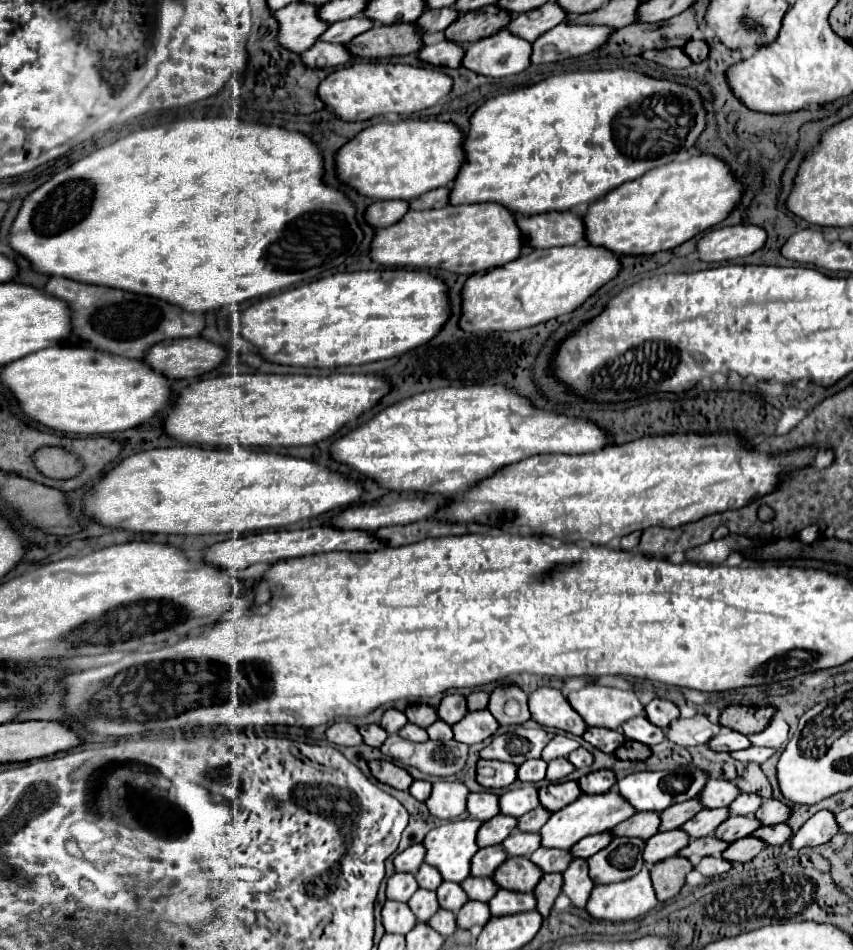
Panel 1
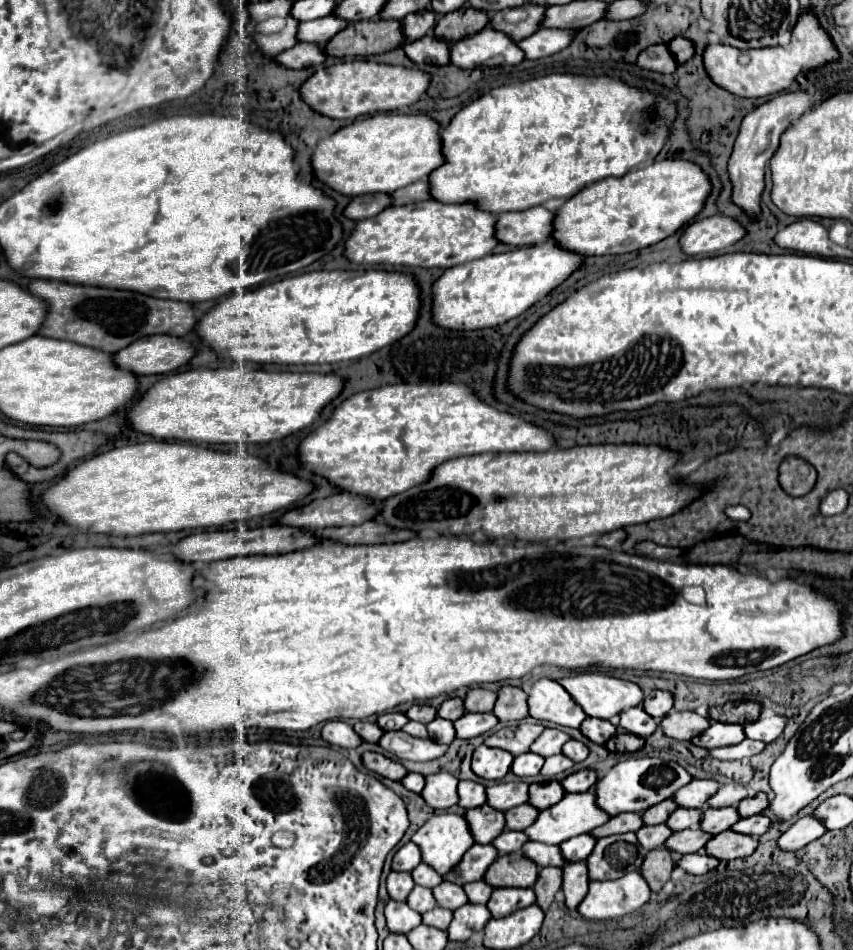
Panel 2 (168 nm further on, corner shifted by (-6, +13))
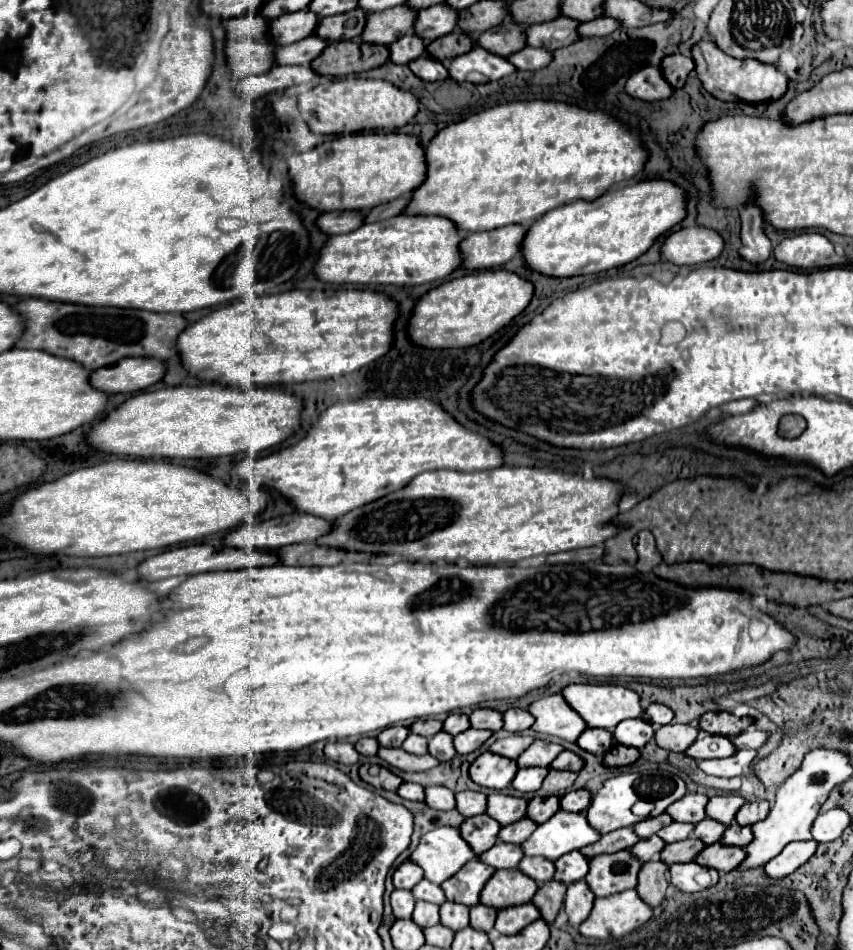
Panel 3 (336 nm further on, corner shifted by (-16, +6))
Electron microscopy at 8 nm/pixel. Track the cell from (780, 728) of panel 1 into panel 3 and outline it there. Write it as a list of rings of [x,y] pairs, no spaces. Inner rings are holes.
[[[748,727],[740,735],[732,737],[732,741],[740,749],[760,749],[768,741],[768,737],[770,737],[770,731],[762,731],[762,729],[756,729],[756,727]]]

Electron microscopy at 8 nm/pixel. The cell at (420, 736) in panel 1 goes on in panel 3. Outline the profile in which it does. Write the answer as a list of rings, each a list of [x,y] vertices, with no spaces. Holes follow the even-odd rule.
[[[412,733],[412,735],[408,735],[408,739],[404,741],[404,745],[402,745],[406,751],[410,751],[410,753],[416,753],[416,755],[424,755],[424,753],[428,753],[428,739],[426,737],[422,737],[422,735],[416,735],[416,733]]]

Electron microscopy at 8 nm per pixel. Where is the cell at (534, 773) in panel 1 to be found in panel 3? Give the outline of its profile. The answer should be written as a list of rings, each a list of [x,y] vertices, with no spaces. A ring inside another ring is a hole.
[[[524,767],[524,769],[518,769],[518,775],[514,777],[512,787],[518,789],[520,793],[538,791],[546,775],[548,775],[548,767]]]

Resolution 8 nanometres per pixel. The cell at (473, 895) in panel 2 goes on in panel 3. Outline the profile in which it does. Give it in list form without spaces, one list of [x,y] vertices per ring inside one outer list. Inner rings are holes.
[[[476,903],[470,907],[470,925],[480,927],[482,931],[492,933],[494,929],[494,919],[496,919],[496,909],[484,903]]]

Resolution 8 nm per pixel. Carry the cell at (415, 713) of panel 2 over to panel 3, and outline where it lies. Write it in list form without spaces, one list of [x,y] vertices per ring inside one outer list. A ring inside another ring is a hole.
[[[418,719],[410,725],[412,733],[418,733],[418,735],[424,735],[424,737],[432,737],[436,735],[438,731],[442,731],[442,721],[436,721],[436,719]]]

